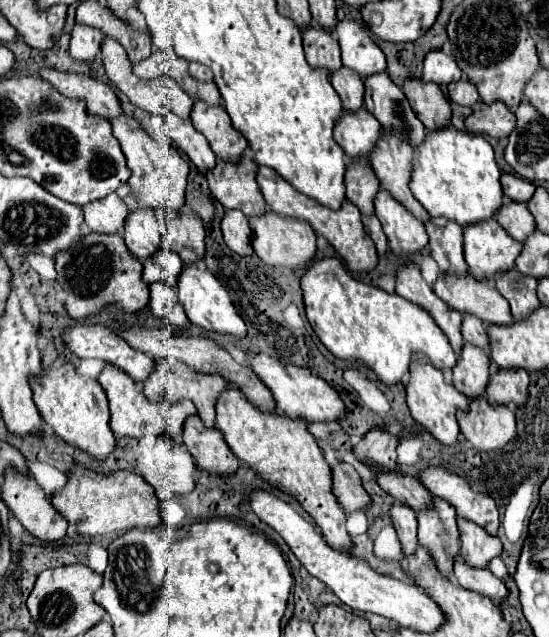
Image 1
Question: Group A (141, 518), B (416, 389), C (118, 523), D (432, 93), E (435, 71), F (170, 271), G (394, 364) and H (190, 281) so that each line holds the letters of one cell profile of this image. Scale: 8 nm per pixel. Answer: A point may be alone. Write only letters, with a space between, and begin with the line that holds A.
A C
B
D
E
F
G
H

